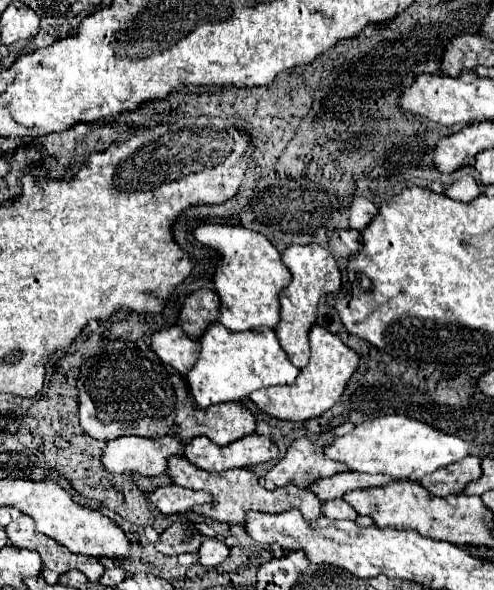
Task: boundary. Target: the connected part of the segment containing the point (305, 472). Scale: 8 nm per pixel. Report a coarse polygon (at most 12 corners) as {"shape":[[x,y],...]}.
{"shape":[[331,435],[295,439],[265,475],[277,489],[309,489],[317,479],[347,471],[325,459]]}

